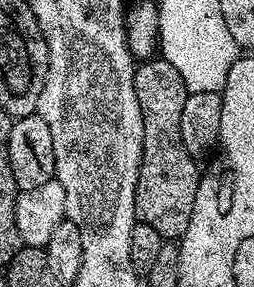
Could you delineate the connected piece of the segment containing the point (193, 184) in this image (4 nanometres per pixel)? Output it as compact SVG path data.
M154 57L138 62L133 73L135 97L143 117L143 149L141 168L135 189L135 209L140 222L151 225L162 240L177 241L187 233L195 205L195 193L201 184L198 160L187 153L179 121L183 121L183 105L190 95L179 69L167 60Z

